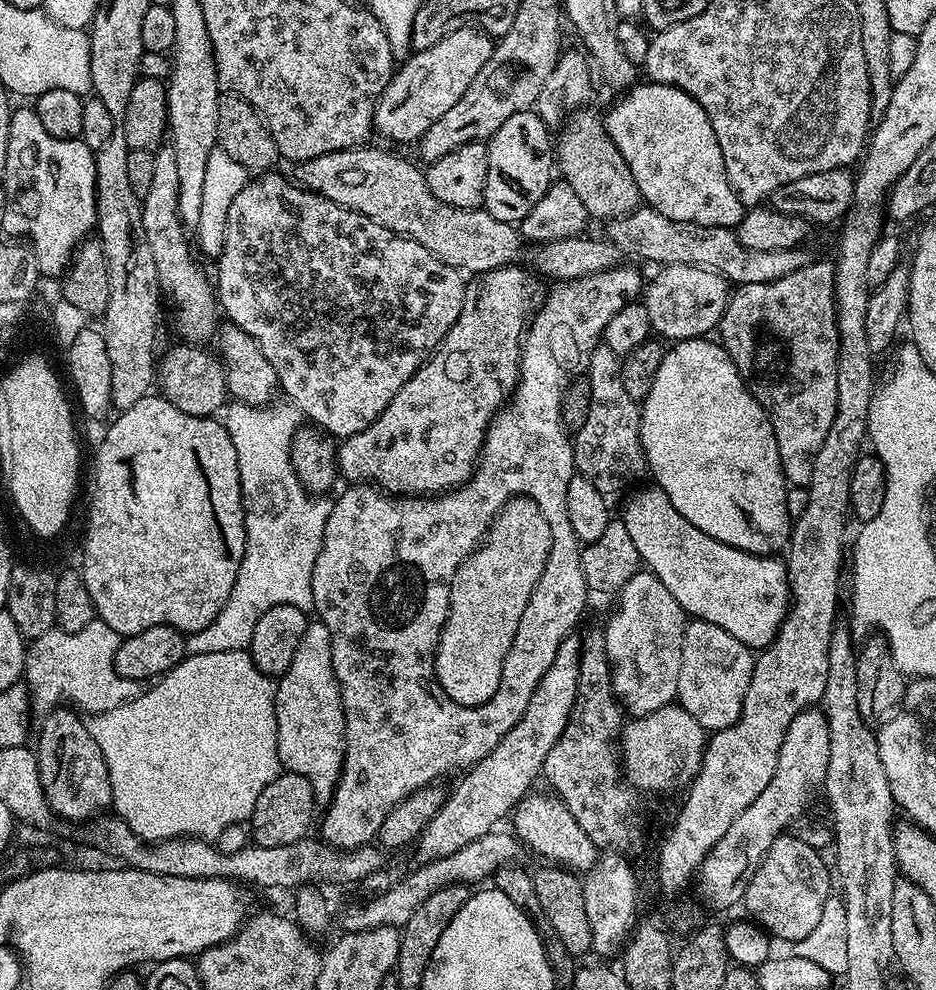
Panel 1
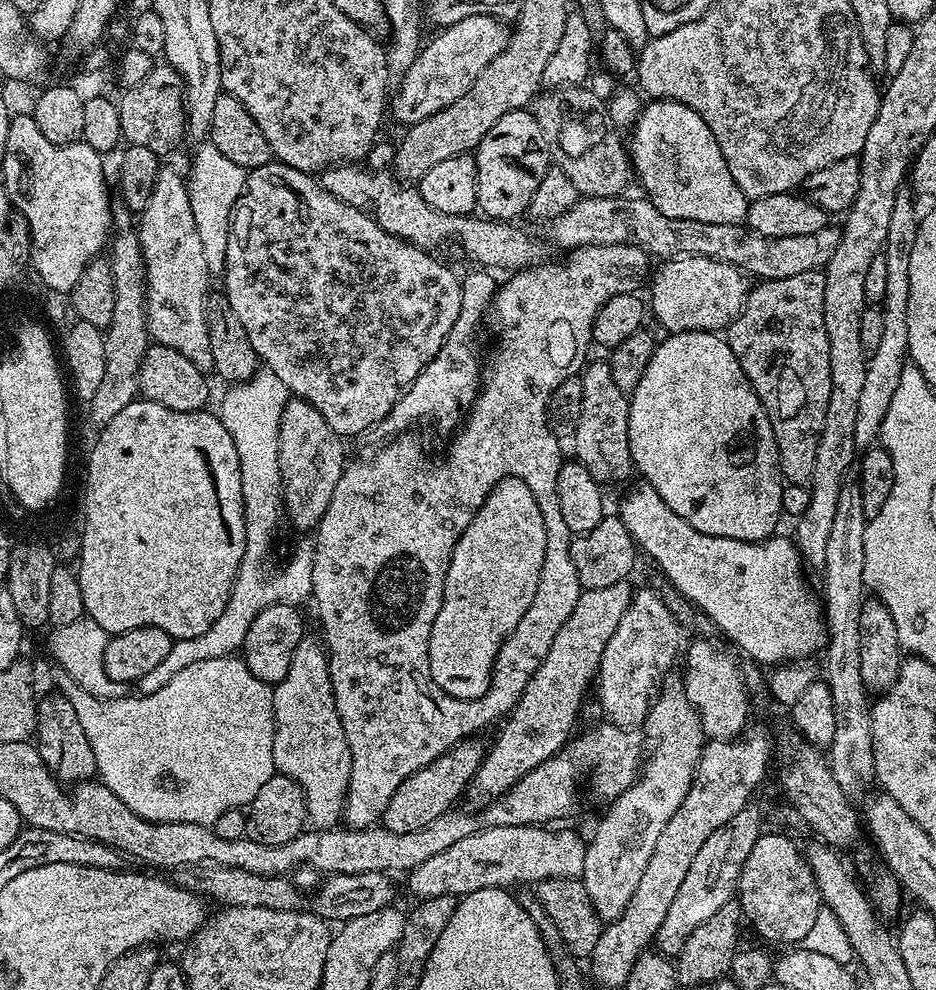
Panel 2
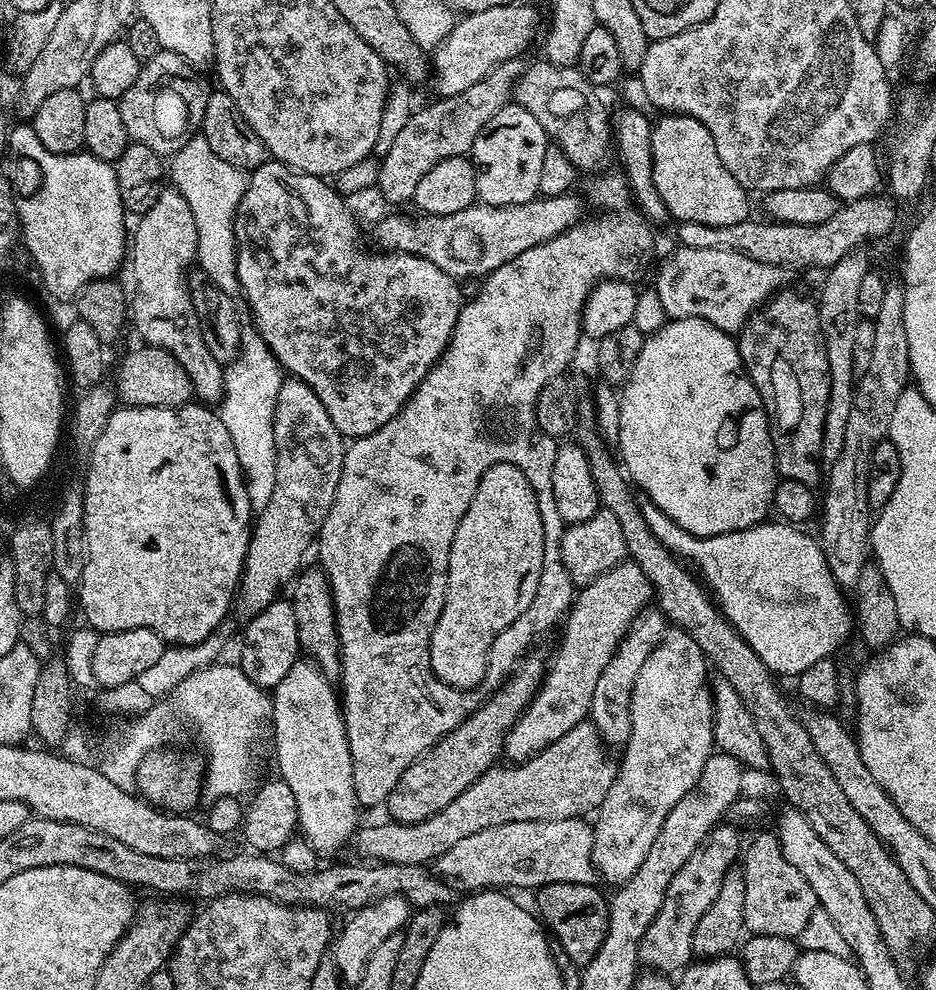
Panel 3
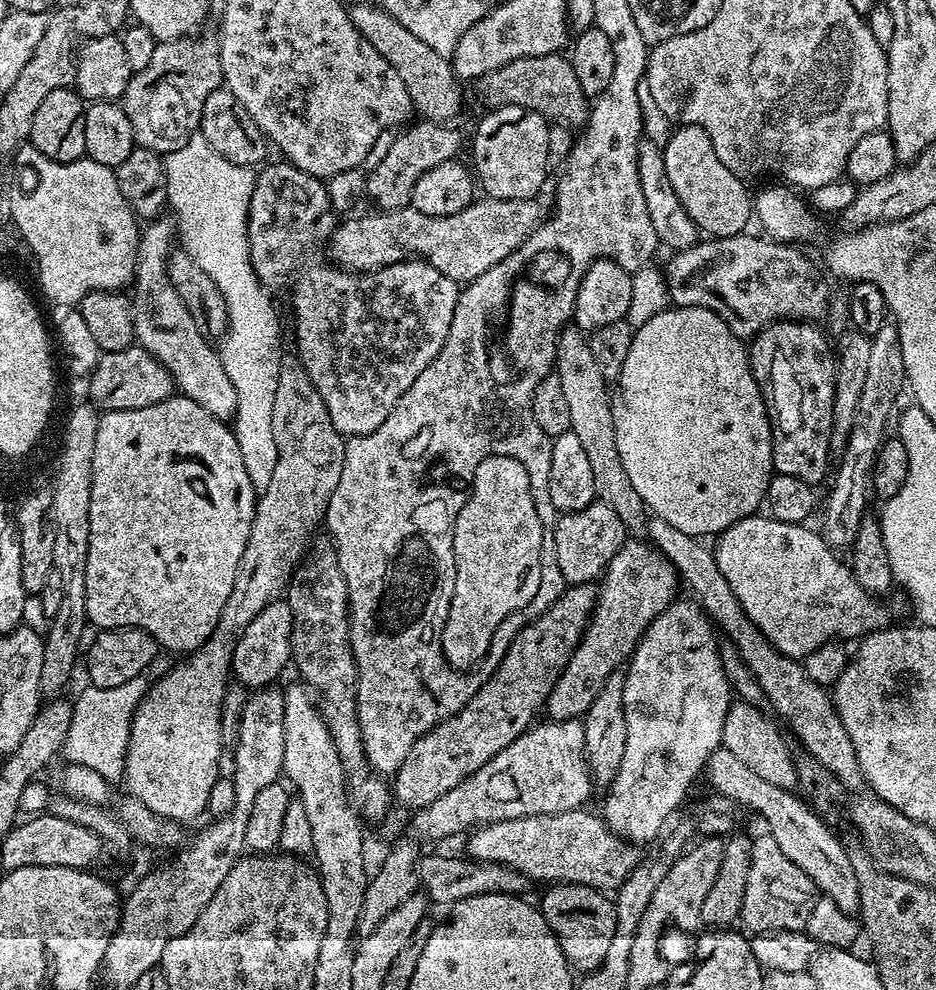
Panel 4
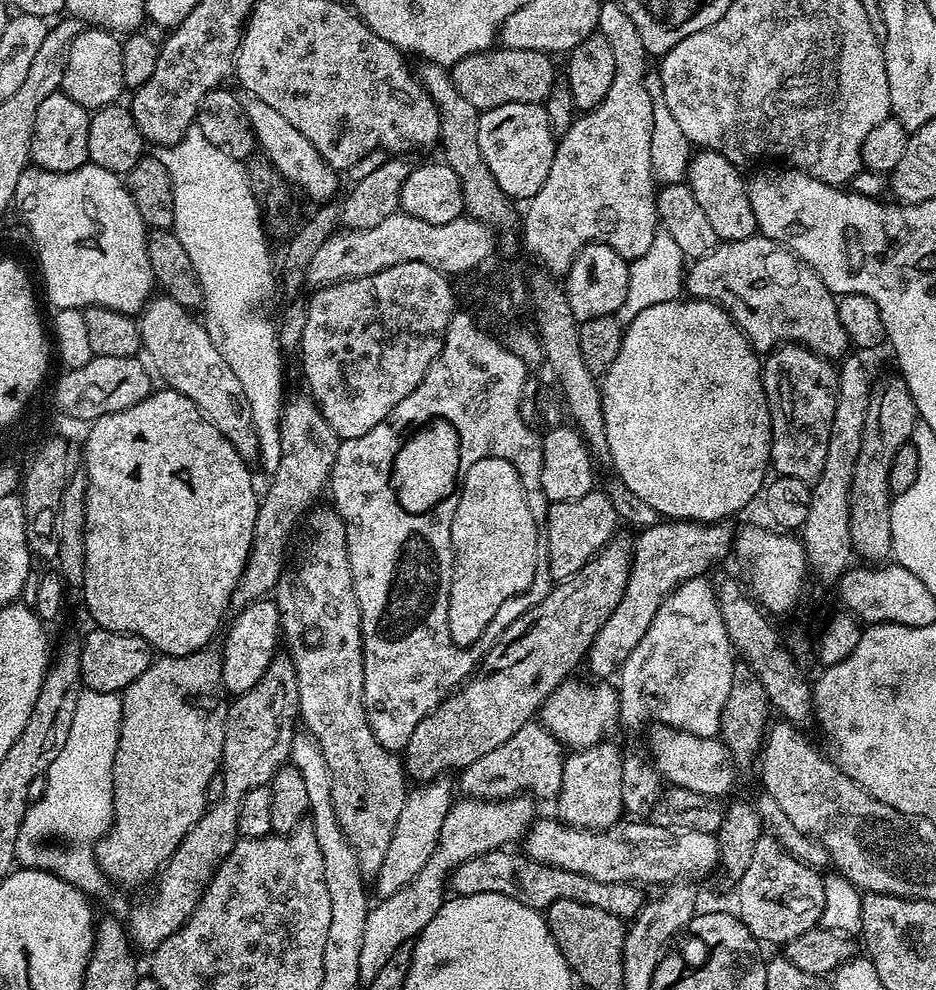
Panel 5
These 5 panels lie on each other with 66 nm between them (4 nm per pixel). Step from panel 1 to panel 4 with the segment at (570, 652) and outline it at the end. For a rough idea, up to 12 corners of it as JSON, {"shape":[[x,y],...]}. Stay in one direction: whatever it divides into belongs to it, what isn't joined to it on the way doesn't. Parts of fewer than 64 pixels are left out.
{"shape":[[625,539],[596,609],[548,695],[583,717],[677,599],[677,570]]}

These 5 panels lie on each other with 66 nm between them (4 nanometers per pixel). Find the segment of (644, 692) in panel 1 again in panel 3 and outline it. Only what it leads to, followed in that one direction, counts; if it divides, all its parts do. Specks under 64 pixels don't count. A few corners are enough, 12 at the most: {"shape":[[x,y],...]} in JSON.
{"shape":[[645,611],[594,686],[590,722],[627,745],[634,684],[665,617]]}

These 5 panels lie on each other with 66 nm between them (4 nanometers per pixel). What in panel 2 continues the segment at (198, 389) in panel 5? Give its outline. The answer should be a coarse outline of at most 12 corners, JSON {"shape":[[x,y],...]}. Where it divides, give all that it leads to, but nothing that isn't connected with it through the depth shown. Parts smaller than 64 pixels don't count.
{"shape":[[188,181],[138,214],[149,337],[211,369],[210,273]]}

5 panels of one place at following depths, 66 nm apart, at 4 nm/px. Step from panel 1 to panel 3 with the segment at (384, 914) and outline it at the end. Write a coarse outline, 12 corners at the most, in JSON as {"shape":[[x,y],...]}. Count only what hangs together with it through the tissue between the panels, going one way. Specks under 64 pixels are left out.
{"shape":[[584,818],[506,822],[434,868],[464,890],[591,884]]}

